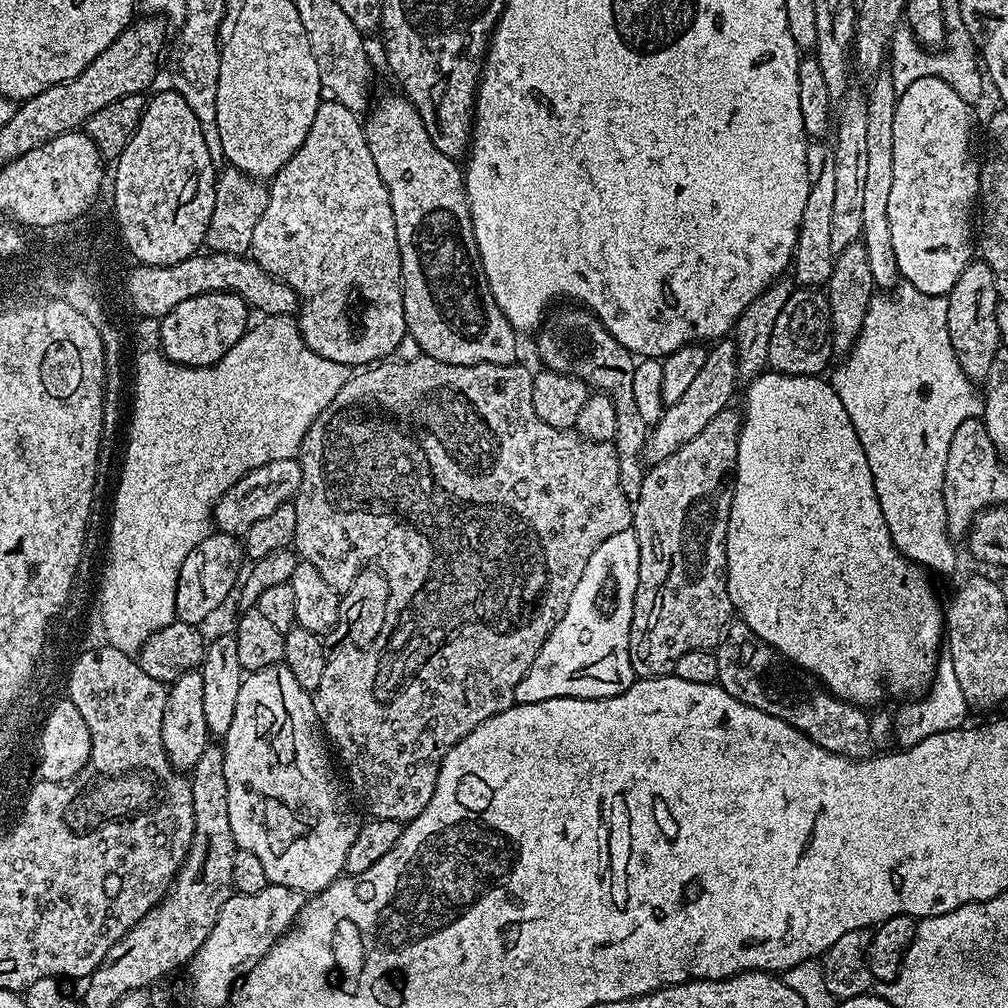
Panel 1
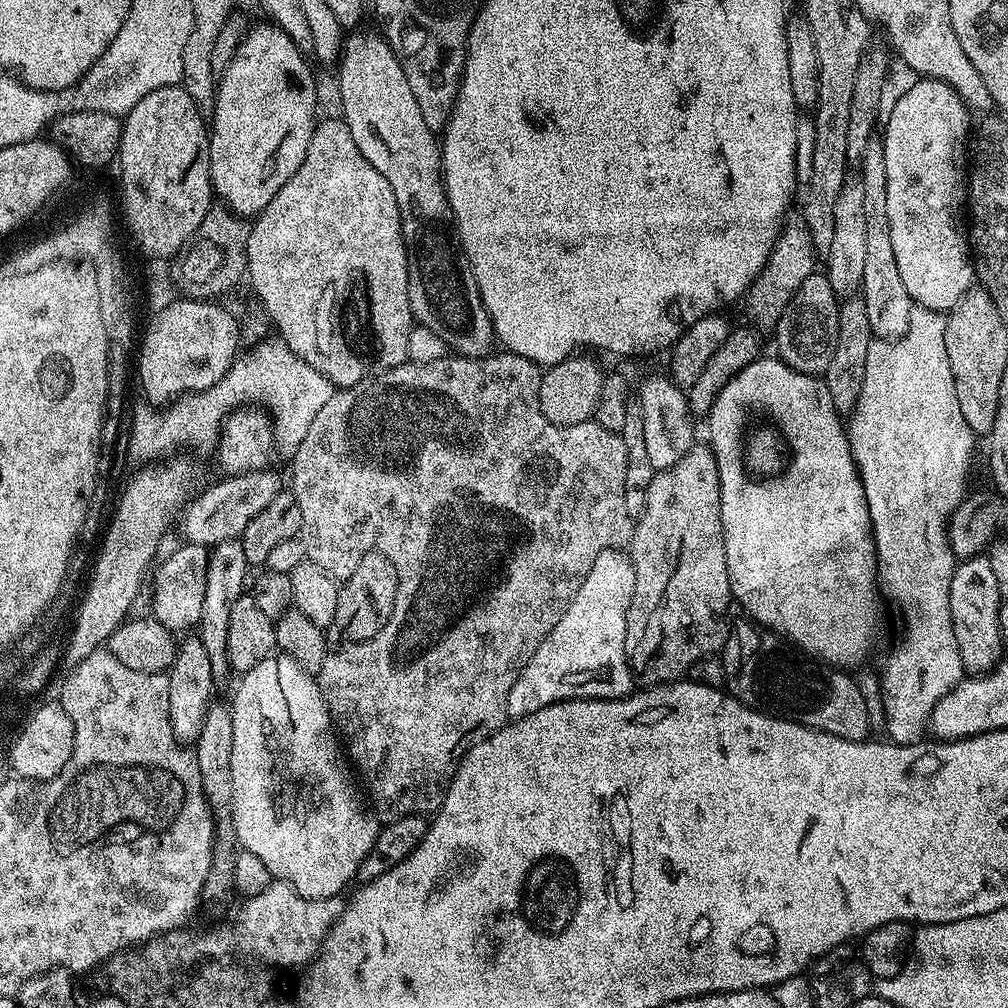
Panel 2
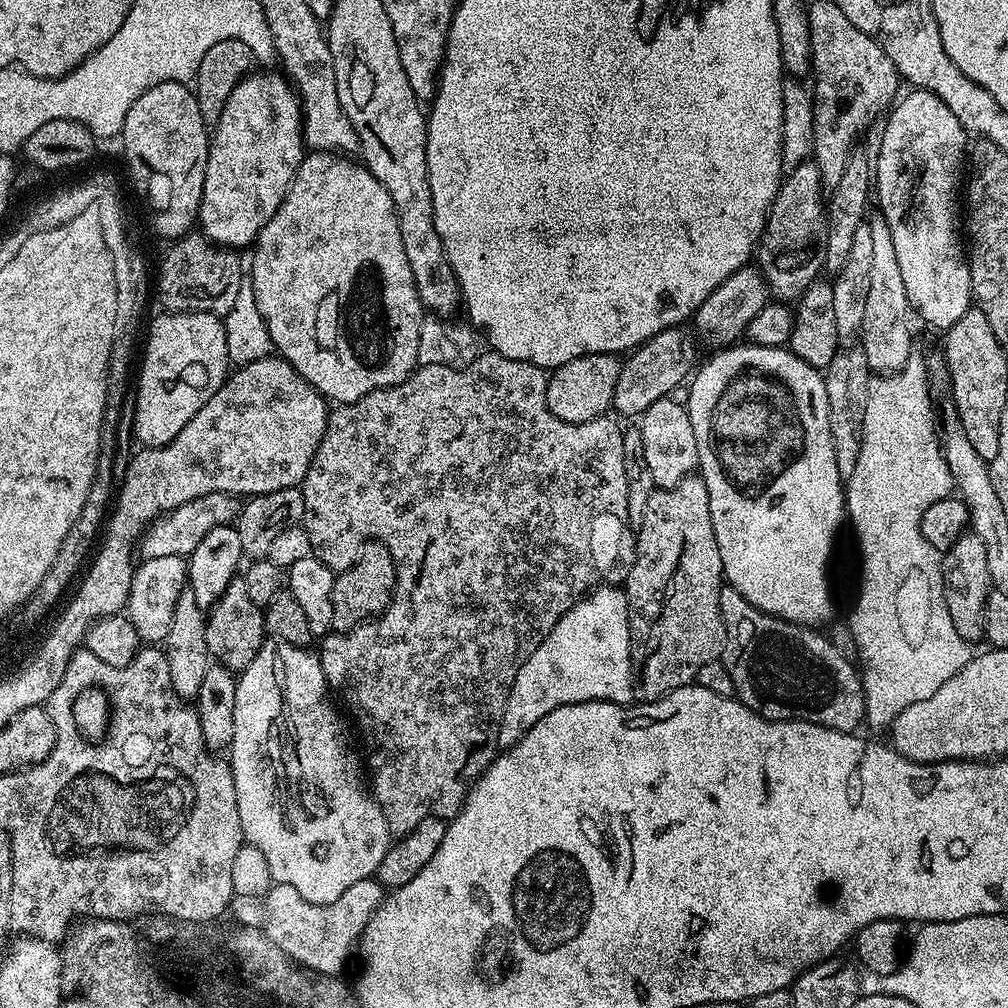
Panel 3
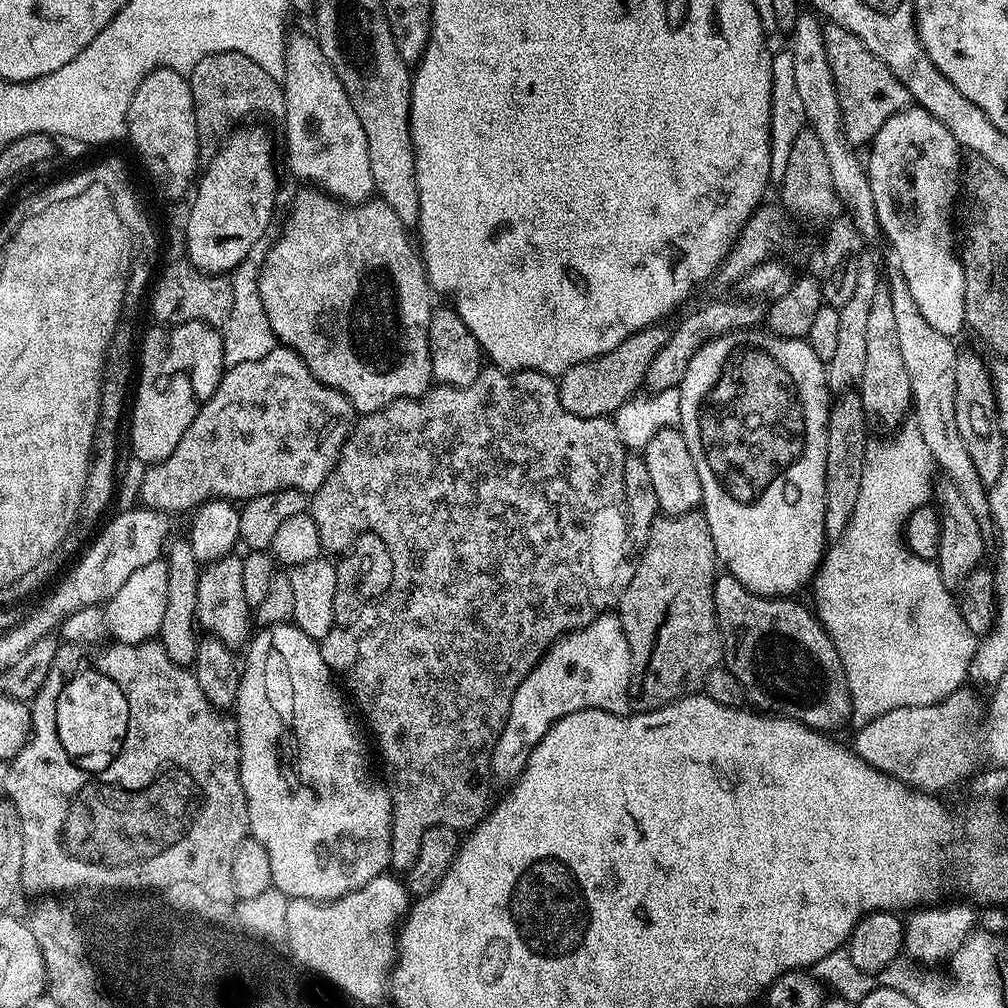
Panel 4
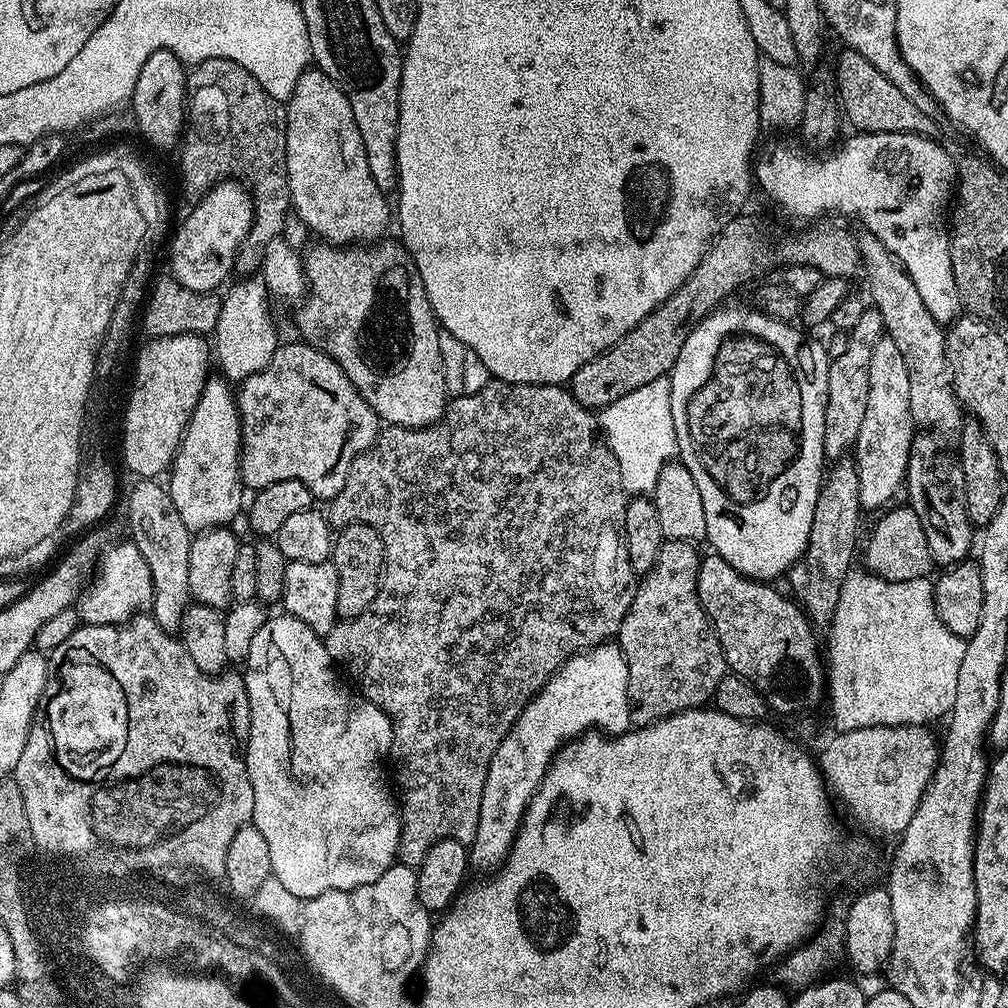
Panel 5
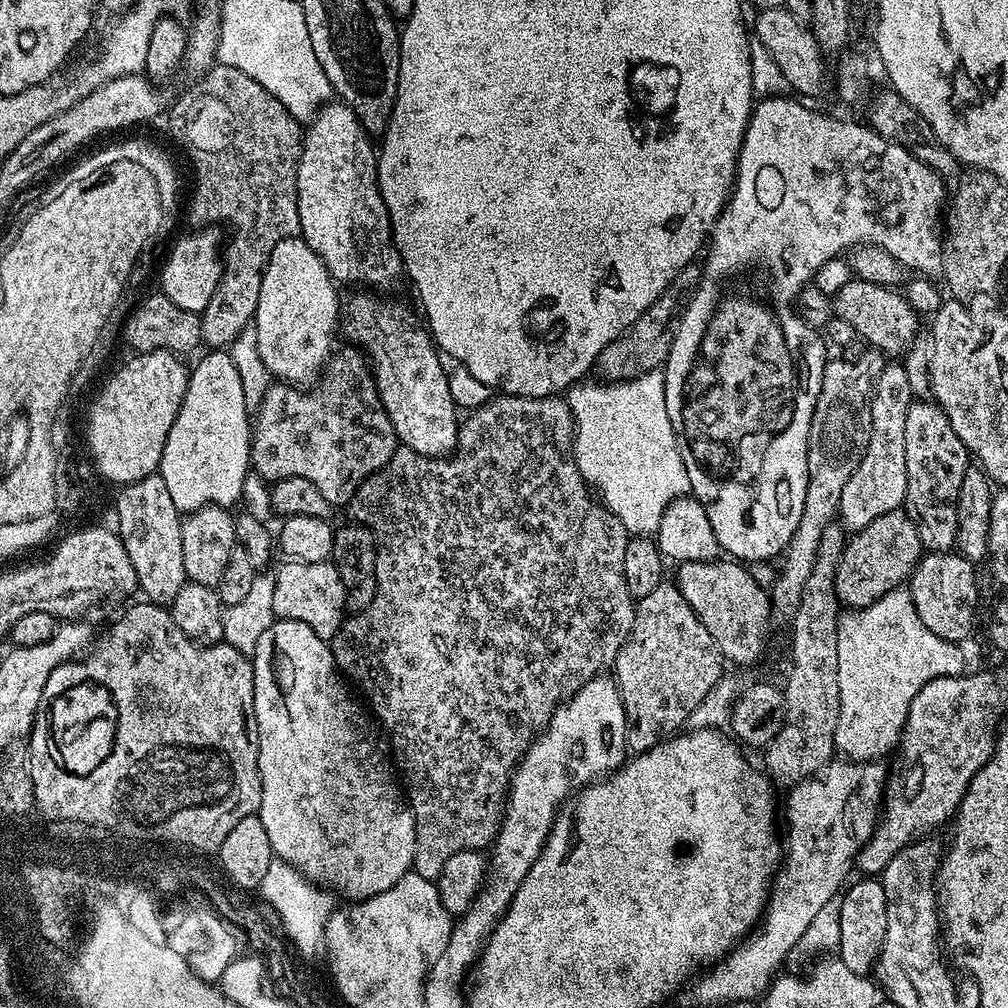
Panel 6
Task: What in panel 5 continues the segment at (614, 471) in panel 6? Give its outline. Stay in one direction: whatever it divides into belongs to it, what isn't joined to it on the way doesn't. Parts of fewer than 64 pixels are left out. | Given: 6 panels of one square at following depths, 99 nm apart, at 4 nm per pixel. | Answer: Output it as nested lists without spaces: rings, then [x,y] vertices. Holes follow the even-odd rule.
[[[654,378],[638,390],[630,390],[618,402],[599,409],[598,428],[602,439],[620,467],[625,493],[651,494],[656,489],[662,466],[677,455],[674,414],[670,414],[670,379]]]

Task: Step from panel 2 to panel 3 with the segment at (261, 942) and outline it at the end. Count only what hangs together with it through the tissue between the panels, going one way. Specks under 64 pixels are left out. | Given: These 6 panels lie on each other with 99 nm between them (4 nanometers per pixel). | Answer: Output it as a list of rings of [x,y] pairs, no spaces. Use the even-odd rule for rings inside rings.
[[[375,878],[354,882],[354,886],[350,886],[350,890],[346,890],[346,894],[342,894],[342,898],[338,898],[338,902],[329,904],[311,904],[298,894],[298,890],[294,890],[294,886],[273,883],[268,895],[262,900],[262,904],[264,904],[262,931],[265,936],[270,938],[270,942],[274,942],[274,946],[283,950],[290,960],[315,971],[336,974],[341,971],[339,968],[347,962],[348,955],[351,952],[353,955],[364,928],[380,907],[381,899],[382,889]]]

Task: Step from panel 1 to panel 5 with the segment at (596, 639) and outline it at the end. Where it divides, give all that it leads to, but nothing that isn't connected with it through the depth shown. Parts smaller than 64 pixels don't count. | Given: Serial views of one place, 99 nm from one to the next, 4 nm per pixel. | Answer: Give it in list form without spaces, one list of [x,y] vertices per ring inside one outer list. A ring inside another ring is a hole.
[[[619,643],[596,644],[592,648],[578,650],[569,656],[560,669],[529,700],[512,729],[506,734],[506,738],[498,746],[498,750],[494,750],[494,758],[490,758],[486,786],[482,786],[478,830],[468,854],[469,865],[475,871],[477,868],[480,872],[491,873],[503,864],[516,840],[528,803],[532,801],[532,795],[542,782],[544,771],[551,766],[553,758],[565,742],[575,740],[577,736],[583,736],[584,733],[593,730],[599,730],[605,734],[619,734],[629,731],[631,724],[632,715],[628,709],[628,667]]]

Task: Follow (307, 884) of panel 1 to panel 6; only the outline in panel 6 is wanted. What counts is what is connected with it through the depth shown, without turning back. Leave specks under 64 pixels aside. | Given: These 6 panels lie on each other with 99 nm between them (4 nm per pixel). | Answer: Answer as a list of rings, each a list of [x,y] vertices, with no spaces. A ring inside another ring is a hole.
[[[277,618],[272,625],[276,628],[276,644],[282,660],[290,670],[290,676],[294,672],[288,696],[294,728],[284,726],[280,696],[270,692],[268,670],[258,664],[258,672],[254,672],[258,770],[262,778],[262,802],[258,815],[262,826],[266,826],[270,846],[279,859],[299,868],[309,880],[327,886],[333,893],[349,896],[349,901],[359,902],[368,896],[382,894],[382,890],[390,890],[390,886],[412,868],[416,849],[416,823],[398,783],[389,749],[373,717],[369,713],[368,717],[348,693],[349,685],[336,666],[329,641],[318,638],[306,622]]]

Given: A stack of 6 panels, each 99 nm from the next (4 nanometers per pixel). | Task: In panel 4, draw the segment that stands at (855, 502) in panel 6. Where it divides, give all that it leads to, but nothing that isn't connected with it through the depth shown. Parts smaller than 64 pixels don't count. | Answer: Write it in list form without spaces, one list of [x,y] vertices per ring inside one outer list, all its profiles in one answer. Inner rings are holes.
[[[878,290],[874,294],[874,303],[866,326],[866,370],[862,370],[858,395],[869,417],[875,423],[877,420],[888,428],[893,427],[892,429],[905,419],[904,415],[909,415],[912,406],[912,379],[910,374],[906,374],[906,362],[902,362],[902,346],[898,346],[894,306],[890,306],[890,294],[886,290]]]

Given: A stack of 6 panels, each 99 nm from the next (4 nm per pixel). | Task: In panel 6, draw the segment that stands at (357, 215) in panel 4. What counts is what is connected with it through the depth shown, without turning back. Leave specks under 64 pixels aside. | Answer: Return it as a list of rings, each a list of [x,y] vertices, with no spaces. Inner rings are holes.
[[[368,294],[372,296],[352,296],[347,297],[346,303],[342,308],[342,336],[344,336],[349,345],[358,346],[359,351],[366,357],[367,363],[370,365],[370,371],[373,376],[376,377],[376,389],[380,395],[380,401],[382,406],[386,410],[386,414],[390,418],[390,422],[394,426],[396,431],[397,441],[403,447],[414,450],[418,454],[426,454],[427,456],[443,456],[447,457],[449,454],[455,453],[456,451],[456,439],[460,433],[460,426],[458,423],[458,415],[456,416],[456,400],[452,397],[452,388],[448,385],[448,376],[444,373],[445,361],[442,359],[441,353],[438,351],[436,341],[433,340],[431,332],[428,331],[427,327],[422,323],[421,317],[416,316],[407,308],[404,304],[399,304],[396,300],[383,300],[383,295],[380,294]]]

